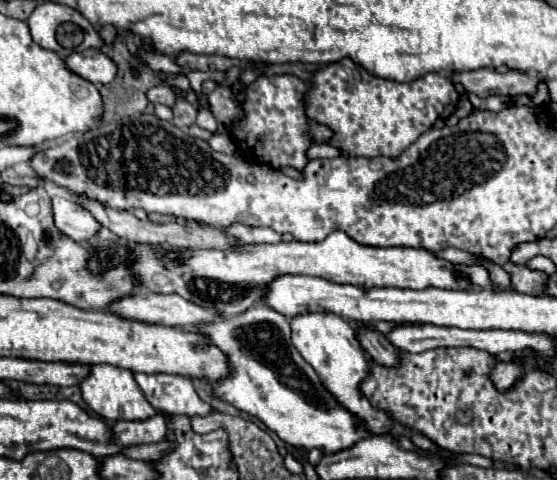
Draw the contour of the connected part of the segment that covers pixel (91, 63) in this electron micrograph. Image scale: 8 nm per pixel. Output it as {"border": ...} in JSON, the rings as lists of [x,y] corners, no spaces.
{"border":[[[99,48],[73,52],[65,58],[65,64],[73,74],[93,84],[109,84],[117,74],[117,66],[113,64],[113,60],[105,56]]]}

